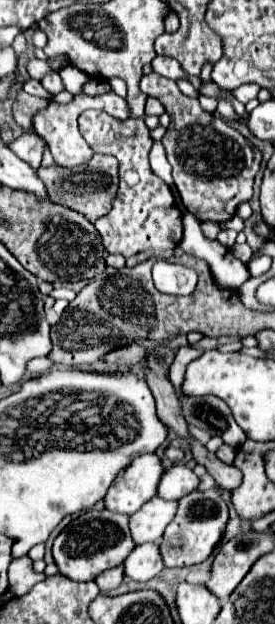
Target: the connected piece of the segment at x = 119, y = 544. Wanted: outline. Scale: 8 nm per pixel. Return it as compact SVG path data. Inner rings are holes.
M88 509L82 511L56 539L52 547L52 555L60 573L72 581L92 581L102 571L118 567L134 549L134 541L130 537L128 515L112 513L108 509Z

